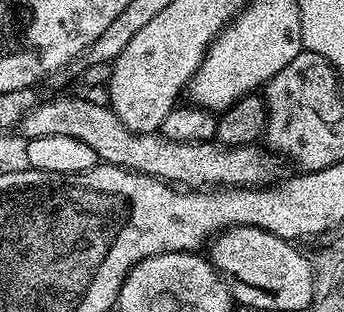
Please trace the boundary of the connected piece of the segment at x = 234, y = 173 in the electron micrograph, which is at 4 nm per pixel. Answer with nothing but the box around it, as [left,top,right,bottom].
[22,98,277,190]

